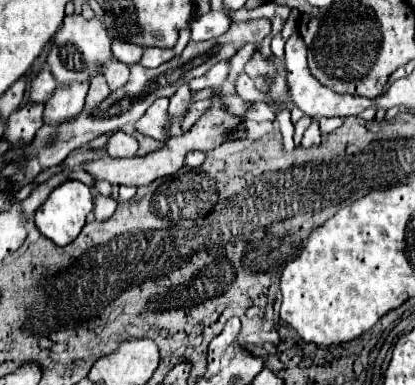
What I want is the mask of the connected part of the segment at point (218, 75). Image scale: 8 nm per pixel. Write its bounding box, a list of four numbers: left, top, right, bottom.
[189,60,229,92]

